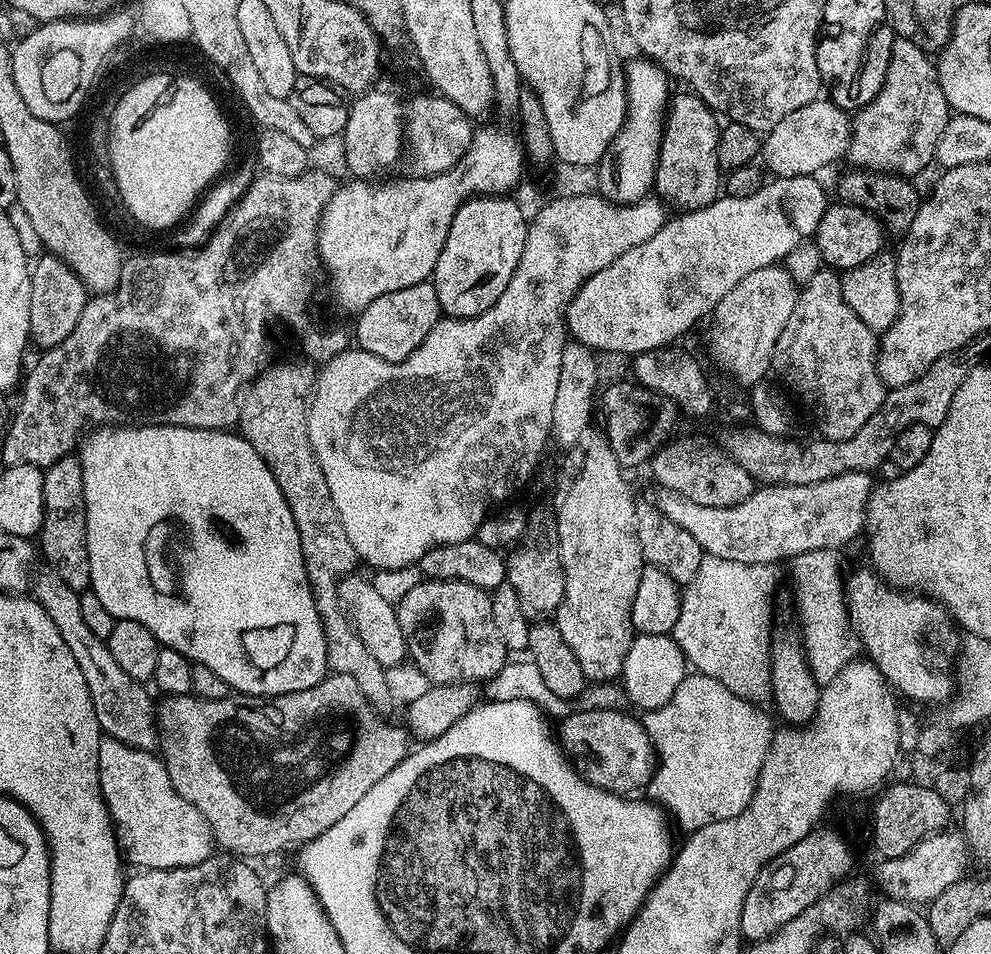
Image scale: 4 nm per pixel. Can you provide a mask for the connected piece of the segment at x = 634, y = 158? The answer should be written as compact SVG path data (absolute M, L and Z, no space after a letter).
M647 58L632 60L622 73L626 93L624 124L610 142L606 154L600 159L596 172L599 195L609 204L637 204L653 191L660 143L664 137L664 122L670 107L670 77L658 64Z

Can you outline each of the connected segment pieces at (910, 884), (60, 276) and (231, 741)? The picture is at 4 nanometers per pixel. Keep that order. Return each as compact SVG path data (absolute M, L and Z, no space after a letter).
M945 830L926 836L906 854L881 859L876 880L885 892L883 895L889 900L902 900L913 906L920 906L938 898L942 890L950 890L950 886L965 879L967 872L964 871L967 870L968 864L970 865L970 853L967 847L962 846L961 837L951 836L950 833L951 831Z
M44 254L31 265L30 275L30 330L28 335L33 345L37 344L40 350L47 350L58 346L78 326L78 318L82 318L82 310L88 304L90 293L84 284L76 277L74 270L66 266L64 260L59 260L51 254Z
M333 671L331 674L318 681L314 686L310 686L301 692L287 692L281 696L274 696L268 699L262 696L249 696L247 694L229 694L226 698L214 698L213 700L203 700L201 696L189 694L187 696L164 696L159 701L154 712L154 719L158 725L158 752L162 757L166 770L170 774L170 782L174 790L190 806L194 806L206 818L206 822L212 828L212 838L217 845L220 844L225 853L241 858L253 858L252 856L272 856L275 852L280 852L283 848L288 848L291 844L303 846L308 841L321 836L338 818L346 818L350 814L353 806L358 806L362 794L374 786L374 782L382 782L398 762L402 762L410 751L410 736L403 727L395 728L392 724L383 724L376 717L377 709L368 703L368 699L358 690L358 682L350 678L350 674L338 674Z

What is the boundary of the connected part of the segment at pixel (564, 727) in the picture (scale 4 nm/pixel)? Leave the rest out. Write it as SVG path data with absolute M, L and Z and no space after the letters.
M572 710L559 721L560 728L558 724L558 739L565 753L578 761L585 780L605 792L639 793L639 788L647 789L658 767L656 749L643 723L628 714L624 710Z

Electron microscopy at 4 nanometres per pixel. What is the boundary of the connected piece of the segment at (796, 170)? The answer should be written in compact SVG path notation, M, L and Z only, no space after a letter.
M819 96L774 125L763 137L758 158L761 165L776 178L815 175L847 153L850 136L851 119L847 112L830 98Z

